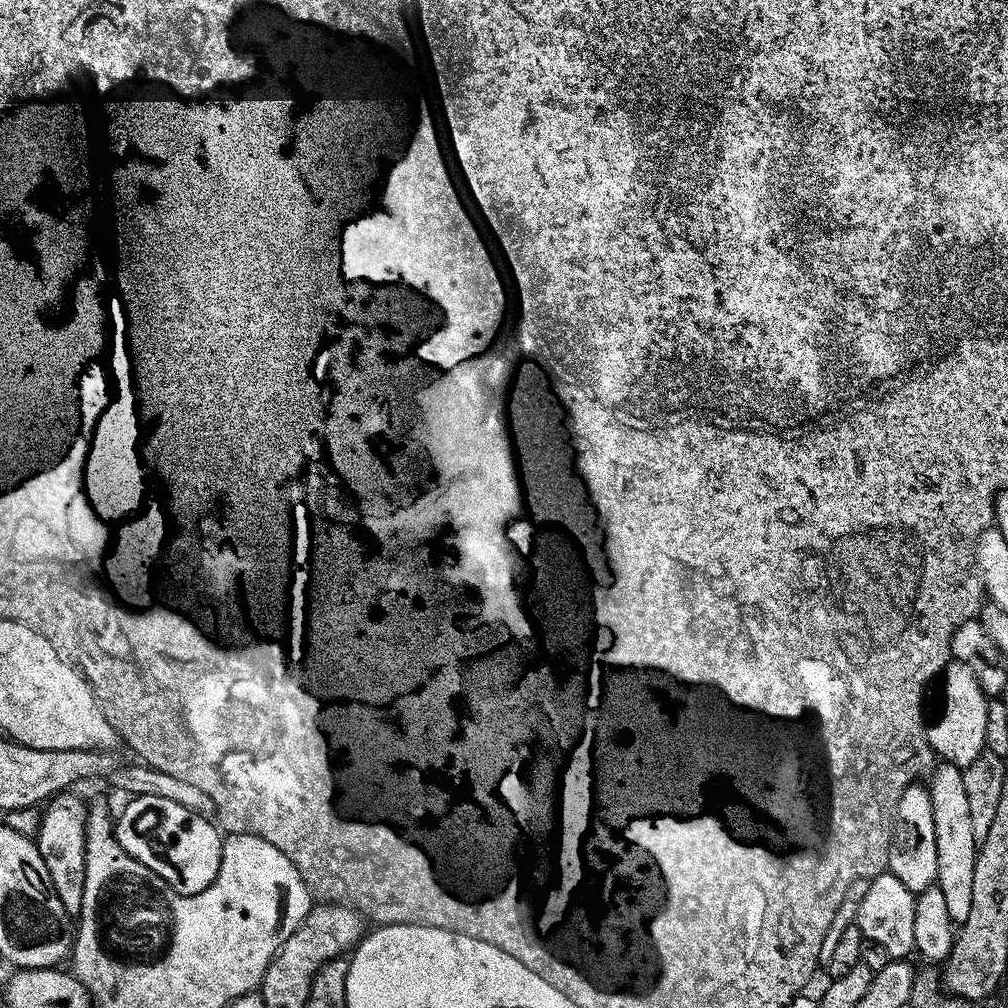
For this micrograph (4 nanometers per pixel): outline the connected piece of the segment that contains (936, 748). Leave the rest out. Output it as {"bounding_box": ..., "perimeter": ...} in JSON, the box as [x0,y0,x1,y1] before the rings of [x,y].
{"bounding_box":[926,667,988,770],"perimeter":[[[971,667],[960,668],[961,672],[952,672],[944,680],[944,709],[936,721],[929,723],[926,728],[927,747],[941,761],[955,764],[963,770],[968,768],[985,751],[986,743],[986,714],[988,700],[985,689],[981,687],[976,674],[972,674]]]}

